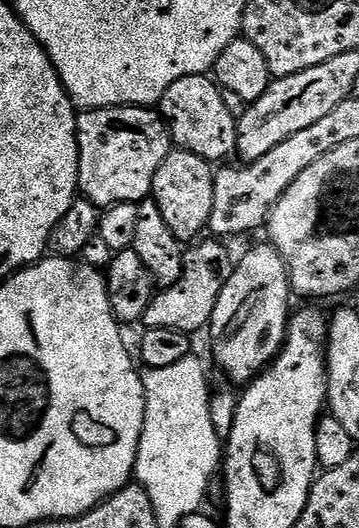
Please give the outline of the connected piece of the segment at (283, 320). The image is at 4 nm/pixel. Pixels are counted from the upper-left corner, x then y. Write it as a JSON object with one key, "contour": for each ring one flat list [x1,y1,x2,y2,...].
{"contour":[[270,244,255,246,240,262,238,259,234,263,225,288,221,288,217,308,213,308,213,316,209,323,211,354,215,357,216,364,227,373,229,381,250,383,282,349,283,340,287,337,289,321,287,301,290,298,293,298,293,291,290,282,287,281,287,266,274,246]]}

